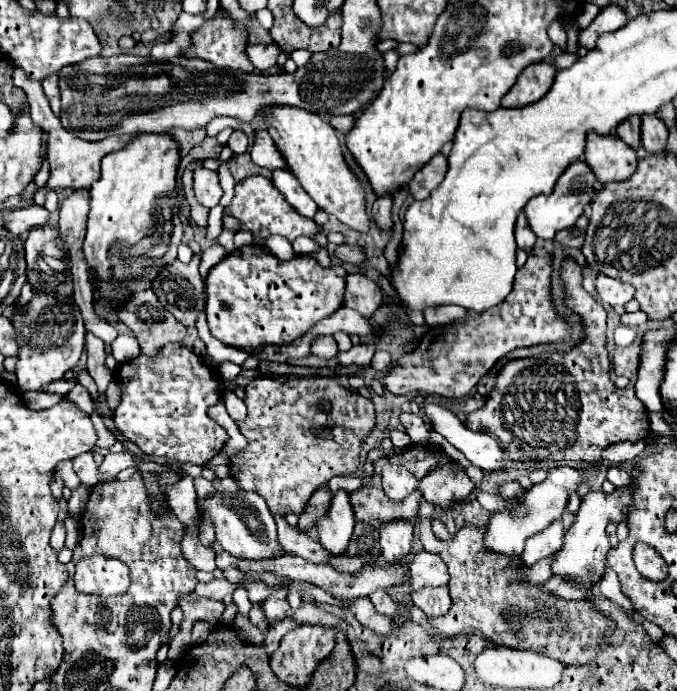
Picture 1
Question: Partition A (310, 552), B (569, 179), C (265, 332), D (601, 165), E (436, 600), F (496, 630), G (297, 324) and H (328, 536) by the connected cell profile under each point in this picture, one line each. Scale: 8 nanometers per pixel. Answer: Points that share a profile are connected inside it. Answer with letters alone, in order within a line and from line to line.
A
B
C G
D
E
F
H

